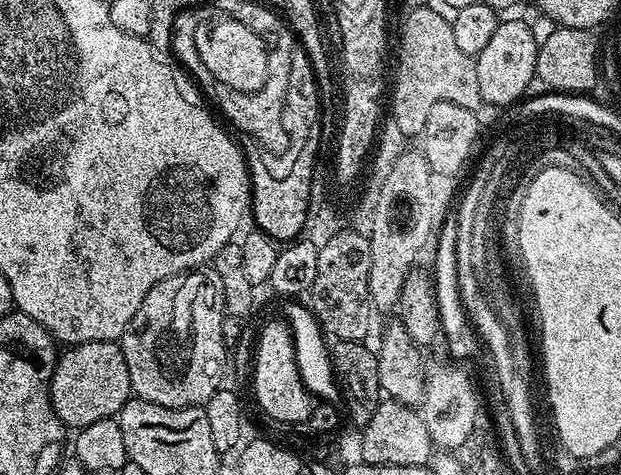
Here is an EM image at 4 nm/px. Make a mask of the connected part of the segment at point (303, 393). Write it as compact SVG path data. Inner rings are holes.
M283 320L266 322L256 341L256 370L252 373L252 385L256 388L256 401L266 416L288 425L307 422L314 408L314 397L303 385L295 359L292 331Z

